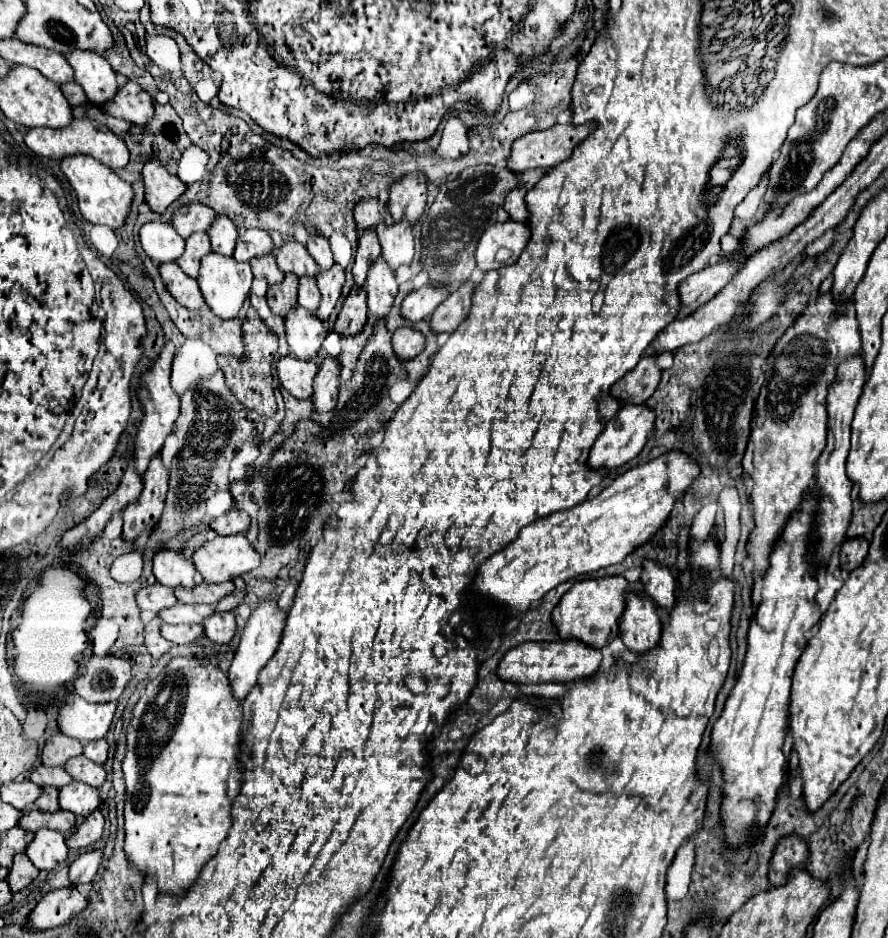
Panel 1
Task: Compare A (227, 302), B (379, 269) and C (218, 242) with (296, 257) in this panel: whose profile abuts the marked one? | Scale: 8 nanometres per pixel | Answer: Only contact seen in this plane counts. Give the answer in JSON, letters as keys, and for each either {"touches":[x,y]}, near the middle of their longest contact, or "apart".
{"A":"apart","B":"apart","C":"apart"}

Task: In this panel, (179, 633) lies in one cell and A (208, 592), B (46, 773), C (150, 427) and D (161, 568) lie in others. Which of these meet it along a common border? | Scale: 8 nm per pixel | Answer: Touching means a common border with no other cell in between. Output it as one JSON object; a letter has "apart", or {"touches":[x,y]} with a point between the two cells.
{"A":"apart","B":"apart","C":"apart","D":"apart"}

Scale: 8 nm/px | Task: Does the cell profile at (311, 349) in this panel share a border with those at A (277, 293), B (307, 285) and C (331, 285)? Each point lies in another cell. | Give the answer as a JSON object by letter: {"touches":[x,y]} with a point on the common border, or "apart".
{"A":{"touches":[290,309]},"B":{"touches":[306,309]},"C":{"touches":[320,320]}}

